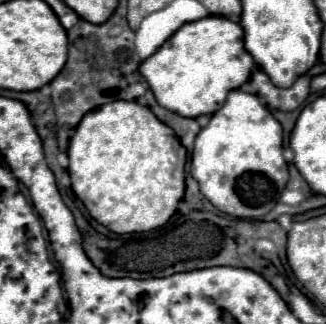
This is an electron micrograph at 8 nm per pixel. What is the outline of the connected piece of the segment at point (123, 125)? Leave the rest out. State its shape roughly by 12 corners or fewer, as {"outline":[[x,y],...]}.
{"outline":[[147,106],[83,116],[71,188],[115,234],[163,226],[187,150]]}

